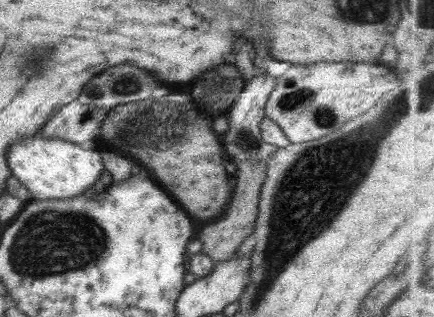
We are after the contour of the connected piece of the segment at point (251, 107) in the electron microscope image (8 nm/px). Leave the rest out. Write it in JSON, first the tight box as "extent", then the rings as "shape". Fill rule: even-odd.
{"extent":[222,73,277,163],"shape":[[[258,73],[247,80],[240,94],[236,97],[231,107],[227,110],[228,129],[224,134],[222,146],[224,150],[236,158],[236,162],[247,163],[266,162],[267,158],[276,152],[274,145],[262,142],[260,140],[259,122],[265,117],[264,107],[270,91],[275,87],[277,79],[268,75],[268,73]]]}

